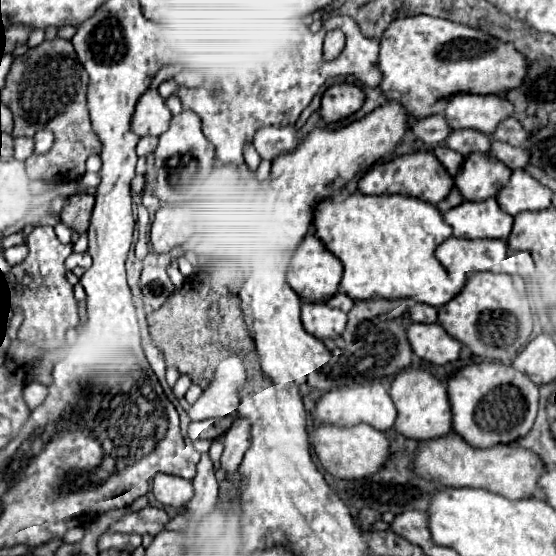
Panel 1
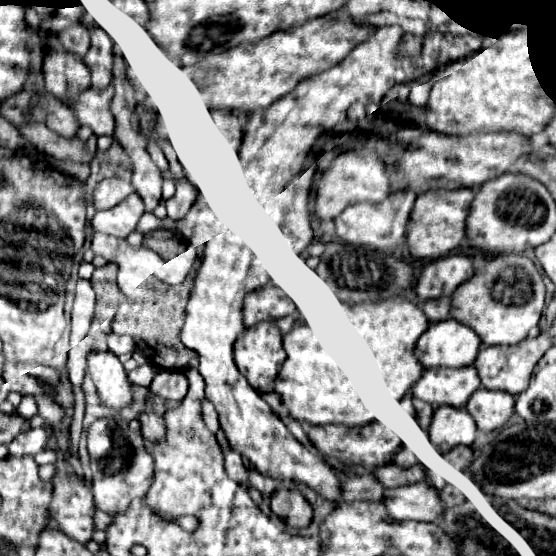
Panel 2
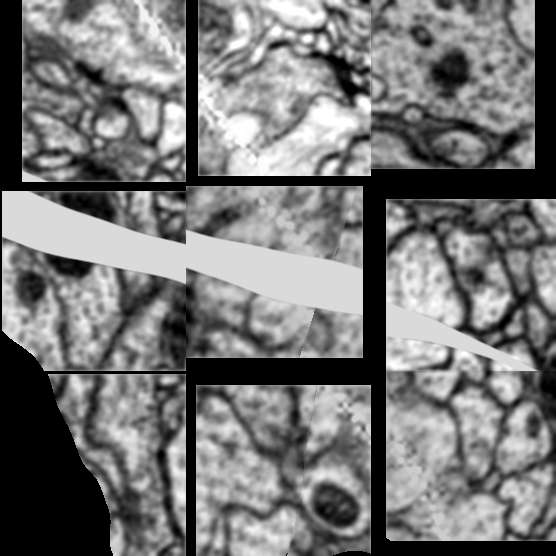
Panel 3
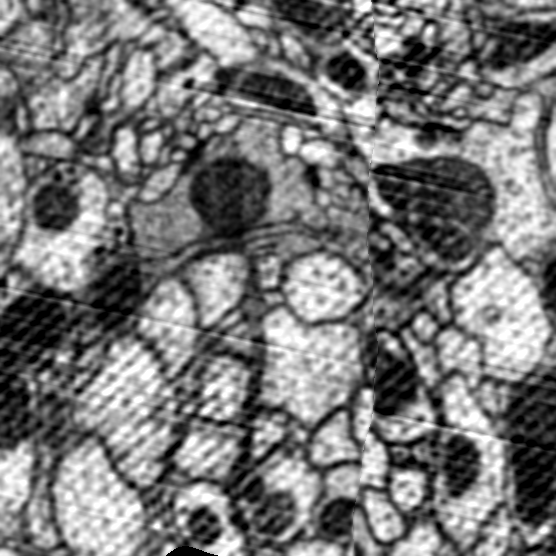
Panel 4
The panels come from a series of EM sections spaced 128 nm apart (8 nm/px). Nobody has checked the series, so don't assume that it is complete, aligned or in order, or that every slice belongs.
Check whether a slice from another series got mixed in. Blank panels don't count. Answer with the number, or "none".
none

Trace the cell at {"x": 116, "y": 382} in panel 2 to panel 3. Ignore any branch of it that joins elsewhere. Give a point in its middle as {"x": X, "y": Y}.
{"x": 299, "y": 9}

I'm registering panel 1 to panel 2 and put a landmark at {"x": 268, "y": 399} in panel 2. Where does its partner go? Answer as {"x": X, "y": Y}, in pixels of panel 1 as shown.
{"x": 319, "y": 224}

